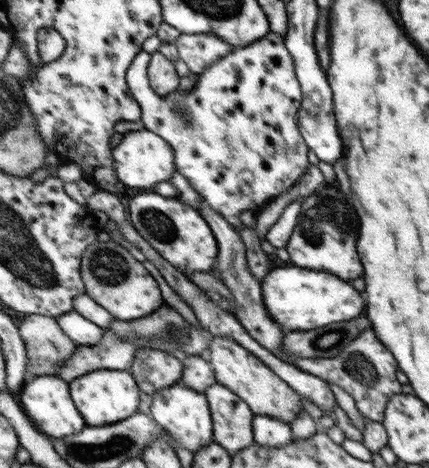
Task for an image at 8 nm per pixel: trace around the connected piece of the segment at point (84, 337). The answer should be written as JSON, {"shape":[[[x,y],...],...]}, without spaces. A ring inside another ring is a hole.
{"shape":[[[74,310],[57,317],[57,320],[63,332],[77,345],[95,346],[104,337],[105,329],[85,319],[85,317]]]}

